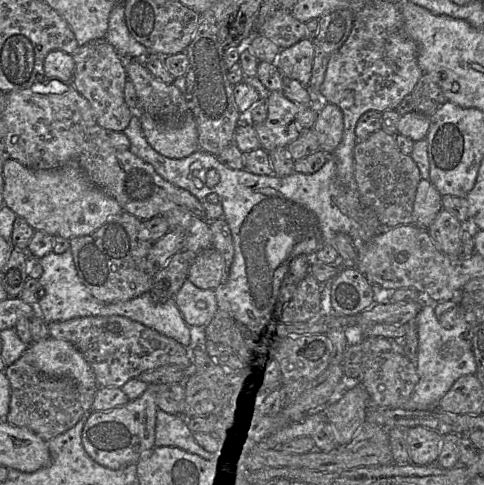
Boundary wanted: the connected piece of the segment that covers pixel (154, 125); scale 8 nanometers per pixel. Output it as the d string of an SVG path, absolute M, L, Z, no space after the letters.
M134 110L145 139L159 154L173 159L187 157L199 149L196 124L191 112L180 125L169 125L148 113Z

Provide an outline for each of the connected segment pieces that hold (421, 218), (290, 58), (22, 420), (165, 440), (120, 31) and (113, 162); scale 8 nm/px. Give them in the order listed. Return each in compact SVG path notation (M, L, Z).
M421 179L414 200L412 224L428 229L438 213L443 209L441 197L429 180Z
M304 38L291 47L281 49L276 65L282 77L299 81L308 87L312 76L315 45Z
M26 351L4 370L11 387L9 412L6 422L28 428L48 441L71 429L91 409L97 389L85 389L70 377L51 378L41 373Z
M160 409L156 411L155 447L178 447L189 453L197 454L206 460L217 458L217 454L203 449L194 439L182 415L168 414Z
M124 4L116 5L112 9L105 40L114 47L123 60L143 59L152 54L131 36L125 22Z
M45 79L43 82L33 84L28 89L7 92L6 95L7 104L1 118L7 127L7 134L3 142L8 157L34 170L57 168L69 161L77 161L93 184L113 197L125 212L140 220L148 220L162 215L177 206L183 207L199 219L205 220L205 211L200 200L187 190L162 178L150 164L134 155L129 149L118 149L112 145L109 131L97 124L88 101L75 90L71 82L64 83L57 79Z

